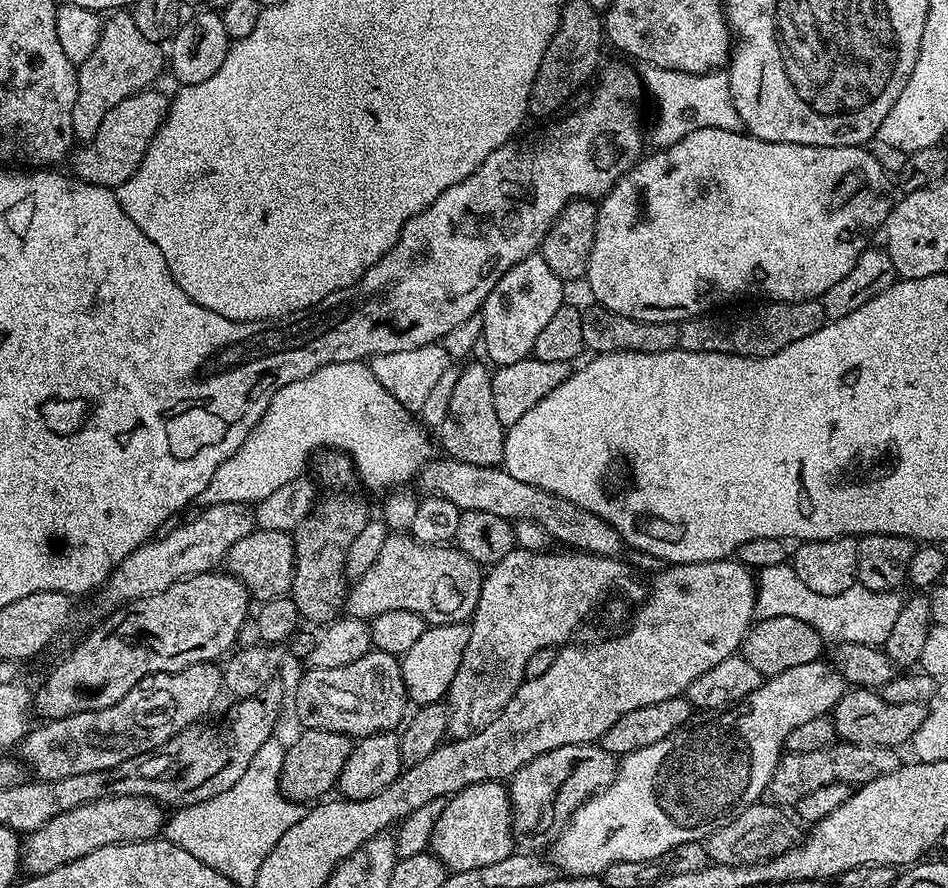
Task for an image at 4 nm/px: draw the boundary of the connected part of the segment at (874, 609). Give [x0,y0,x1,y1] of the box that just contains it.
[756,562,902,645]

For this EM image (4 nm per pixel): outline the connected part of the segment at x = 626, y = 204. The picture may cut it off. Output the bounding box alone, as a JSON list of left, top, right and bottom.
[586,128,890,324]

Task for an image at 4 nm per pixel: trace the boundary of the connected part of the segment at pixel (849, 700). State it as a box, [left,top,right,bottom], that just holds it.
[830,687,928,749]

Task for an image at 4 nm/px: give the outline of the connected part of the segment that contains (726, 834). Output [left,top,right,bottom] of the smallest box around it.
[702,802,798,866]

